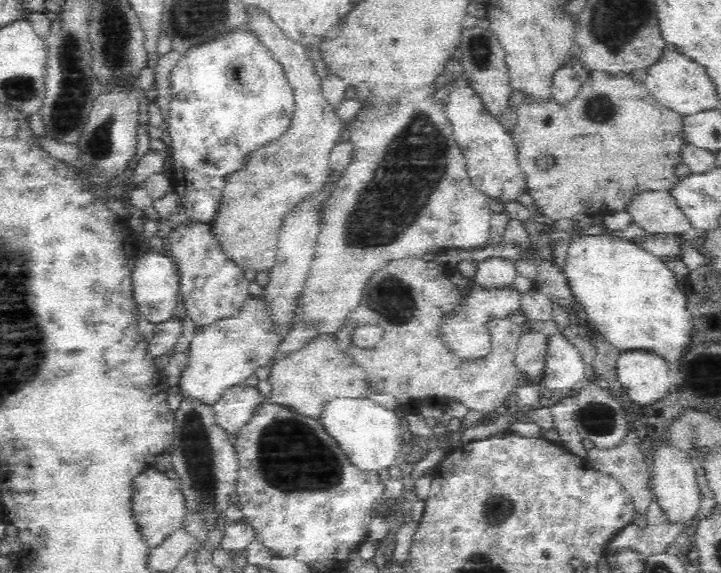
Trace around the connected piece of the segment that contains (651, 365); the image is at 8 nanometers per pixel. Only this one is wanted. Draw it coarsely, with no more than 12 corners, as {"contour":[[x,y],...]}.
{"contour":[[647,350],[621,351],[615,380],[638,406],[668,396],[676,377]]}

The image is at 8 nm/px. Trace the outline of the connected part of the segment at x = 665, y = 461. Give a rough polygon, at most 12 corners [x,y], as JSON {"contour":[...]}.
{"contour":[[654,450],[651,488],[670,523],[687,532],[702,496],[688,454]]}

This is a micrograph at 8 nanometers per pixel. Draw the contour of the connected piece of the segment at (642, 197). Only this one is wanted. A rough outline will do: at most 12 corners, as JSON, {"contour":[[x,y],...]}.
{"contour":[[670,191],[642,192],[630,202],[648,233],[693,228]]}

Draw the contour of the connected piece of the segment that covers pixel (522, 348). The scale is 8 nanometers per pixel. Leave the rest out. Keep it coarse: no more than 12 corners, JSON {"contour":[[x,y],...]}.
{"contour":[[524,332],[515,365],[533,384],[544,380],[547,336]]}

